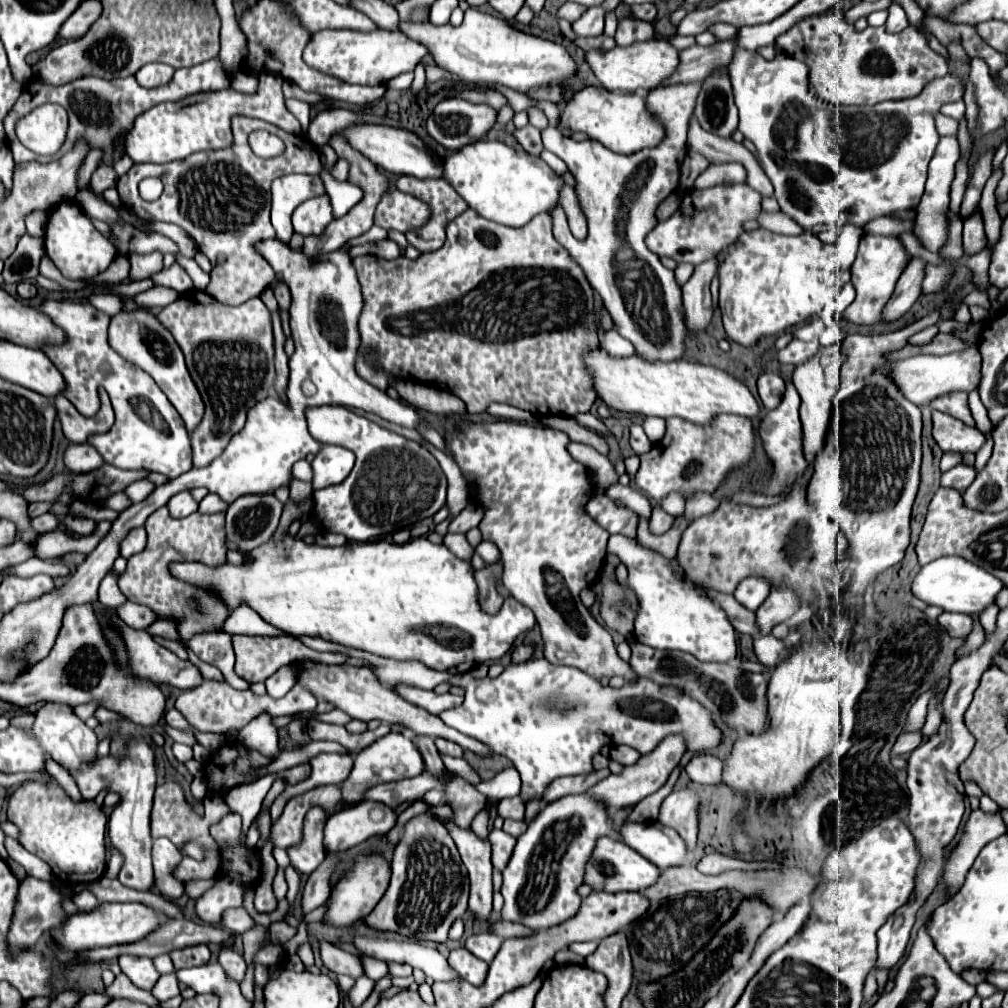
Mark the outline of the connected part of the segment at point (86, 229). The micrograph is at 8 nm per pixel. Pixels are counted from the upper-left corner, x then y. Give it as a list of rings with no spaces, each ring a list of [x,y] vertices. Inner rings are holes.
[[[60,203],[58,209],[50,213],[48,225],[46,225],[46,255],[54,261],[54,265],[60,269],[60,273],[68,279],[92,279],[108,269],[108,265],[116,259],[116,249],[112,243],[94,229],[94,225],[84,217],[84,213],[74,203]]]

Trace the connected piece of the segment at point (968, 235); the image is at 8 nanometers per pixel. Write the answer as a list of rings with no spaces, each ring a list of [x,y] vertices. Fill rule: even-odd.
[[[970,215],[964,221],[964,235],[962,235],[962,247],[964,247],[964,257],[976,255],[986,247],[986,233],[984,233],[984,223],[982,215]]]

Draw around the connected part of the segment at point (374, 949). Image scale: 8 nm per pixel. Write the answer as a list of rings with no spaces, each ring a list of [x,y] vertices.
[[[356,937],[354,945],[376,959],[382,961],[396,961],[396,963],[408,963],[414,969],[422,969],[432,981],[456,981],[460,979],[454,969],[450,969],[448,961],[432,947],[420,945],[416,939],[406,939],[400,937],[396,939],[386,939],[386,937]]]

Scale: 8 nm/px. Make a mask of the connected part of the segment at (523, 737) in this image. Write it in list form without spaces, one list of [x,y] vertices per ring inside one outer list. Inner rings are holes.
[[[300,637],[302,641],[304,641],[304,645],[308,645],[310,649],[316,649],[316,651],[342,651],[342,653],[348,653],[348,655],[352,655],[352,657],[364,657],[364,659],[368,659],[370,663],[374,663],[376,665],[376,669],[374,669],[374,673],[376,673],[376,677],[380,679],[380,683],[382,685],[386,685],[386,687],[394,687],[396,683],[408,683],[408,685],[414,685],[414,687],[422,687],[422,689],[434,689],[438,683],[442,683],[442,681],[450,681],[452,685],[462,685],[464,689],[466,689],[466,697],[464,697],[464,703],[460,705],[460,707],[456,707],[456,709],[448,709],[446,713],[440,713],[440,719],[448,725],[448,727],[454,727],[454,729],[458,729],[458,731],[462,731],[464,735],[468,735],[468,737],[472,737],[472,739],[478,739],[478,741],[482,741],[484,745],[488,745],[494,753],[498,753],[498,755],[504,755],[504,757],[508,757],[512,763],[514,763],[514,767],[518,769],[518,773],[520,773],[520,777],[522,777],[522,801],[526,803],[526,801],[530,801],[530,797],[534,797],[534,799],[542,799],[542,793],[546,791],[546,785],[550,783],[550,781],[554,781],[556,777],[564,777],[564,775],[584,775],[584,773],[590,773],[592,771],[592,755],[594,753],[600,753],[600,747],[604,747],[604,745],[628,745],[628,747],[634,747],[636,751],[640,751],[642,755],[646,755],[646,753],[650,753],[650,751],[654,751],[656,749],[656,745],[662,741],[662,739],[666,739],[668,735],[674,735],[674,733],[678,733],[678,735],[682,735],[684,737],[684,741],[686,741],[686,749],[690,751],[690,753],[706,753],[706,751],[712,751],[712,749],[716,749],[720,743],[722,743],[722,729],[712,721],[712,715],[698,703],[698,701],[694,701],[692,697],[688,697],[688,695],[684,695],[680,689],[674,689],[674,687],[660,687],[660,685],[632,685],[632,683],[626,683],[622,689],[612,689],[612,687],[604,687],[604,685],[600,685],[600,681],[594,681],[590,675],[586,675],[584,671],[580,671],[580,669],[576,669],[576,667],[566,667],[566,665],[552,665],[552,663],[548,663],[546,659],[530,659],[530,661],[526,661],[526,663],[518,663],[518,665],[508,665],[496,679],[490,679],[490,677],[484,677],[484,679],[474,679],[474,677],[470,677],[468,673],[462,673],[462,675],[450,675],[450,673],[438,673],[438,671],[432,671],[432,669],[428,669],[426,665],[422,665],[422,663],[418,663],[418,661],[394,661],[394,659],[382,659],[382,657],[376,657],[376,655],[370,655],[370,653],[364,653],[364,651],[356,651],[356,649],[346,649],[346,647],[340,647],[340,645],[334,645],[334,643],[328,643],[328,641],[324,641],[324,639],[316,639],[316,637]]]

